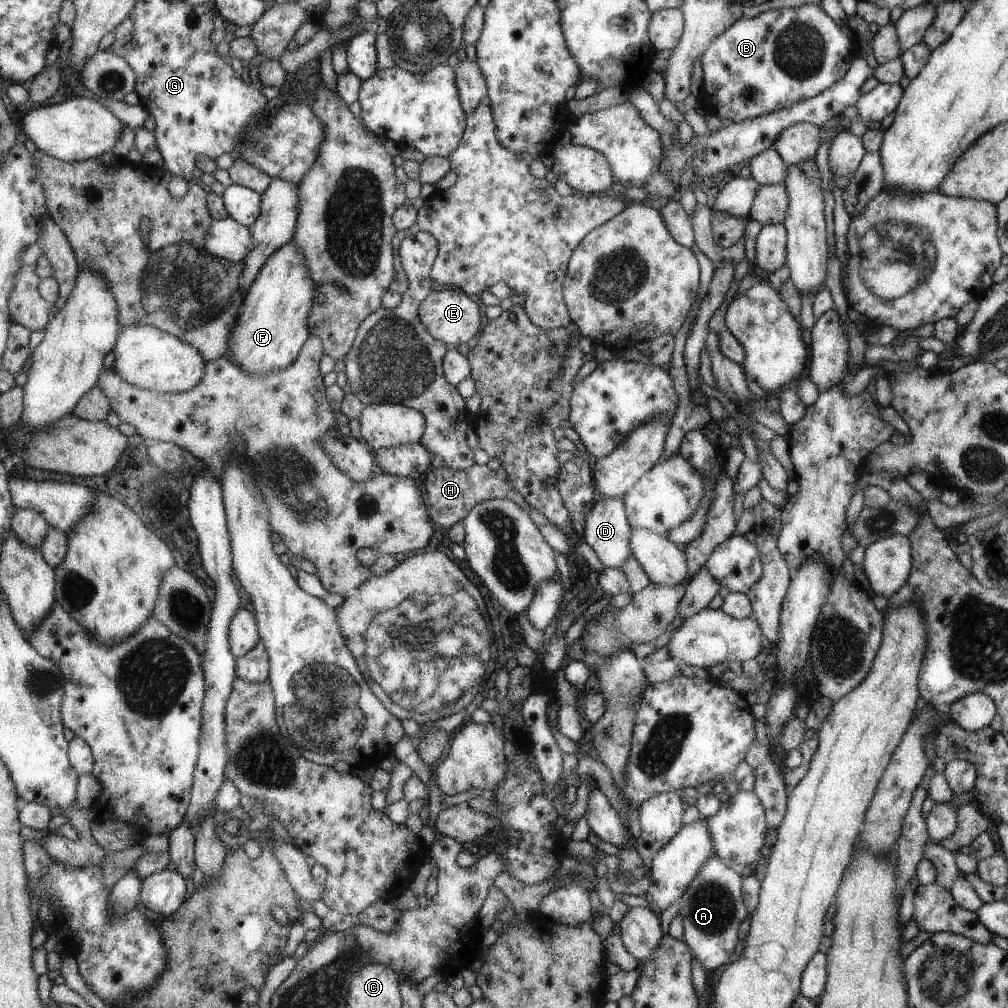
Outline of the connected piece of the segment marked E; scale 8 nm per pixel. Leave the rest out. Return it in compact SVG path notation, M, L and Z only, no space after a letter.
M437 287L420 306L420 317L427 330L450 347L469 342L481 330L479 303L471 300L465 291L457 288Z

